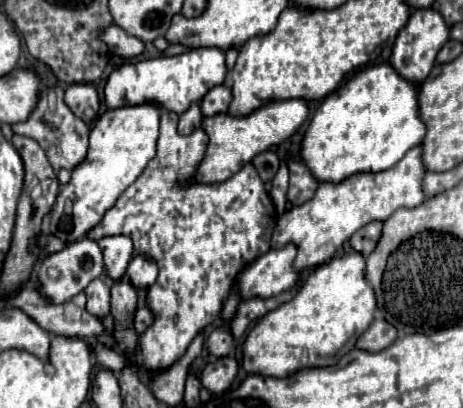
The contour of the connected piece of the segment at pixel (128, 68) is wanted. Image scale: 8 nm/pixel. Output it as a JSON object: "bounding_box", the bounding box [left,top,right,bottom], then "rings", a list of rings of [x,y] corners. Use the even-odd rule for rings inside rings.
{"bounding_box":[105,47,225,113],"rings":[[[215,47],[193,49],[175,57],[157,57],[139,63],[127,63],[109,75],[105,85],[105,105],[107,109],[117,109],[125,105],[155,103],[161,109],[183,113],[193,101],[201,101],[211,87],[221,85],[225,75],[225,53]]]}

